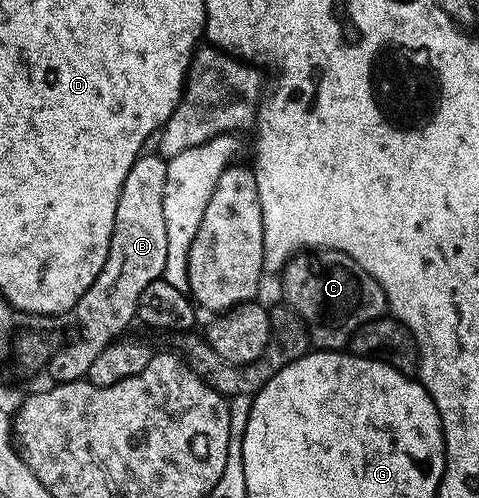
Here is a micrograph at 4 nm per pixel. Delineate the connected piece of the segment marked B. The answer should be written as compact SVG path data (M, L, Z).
M153 152L138 157L127 172L116 205L115 228L112 229L107 261L73 311L81 338L69 341L58 351L56 349L46 362L45 373L52 383L82 381L99 352L116 341L136 319L138 298L143 288L164 275L167 262L167 226L163 217L166 178L167 160Z

